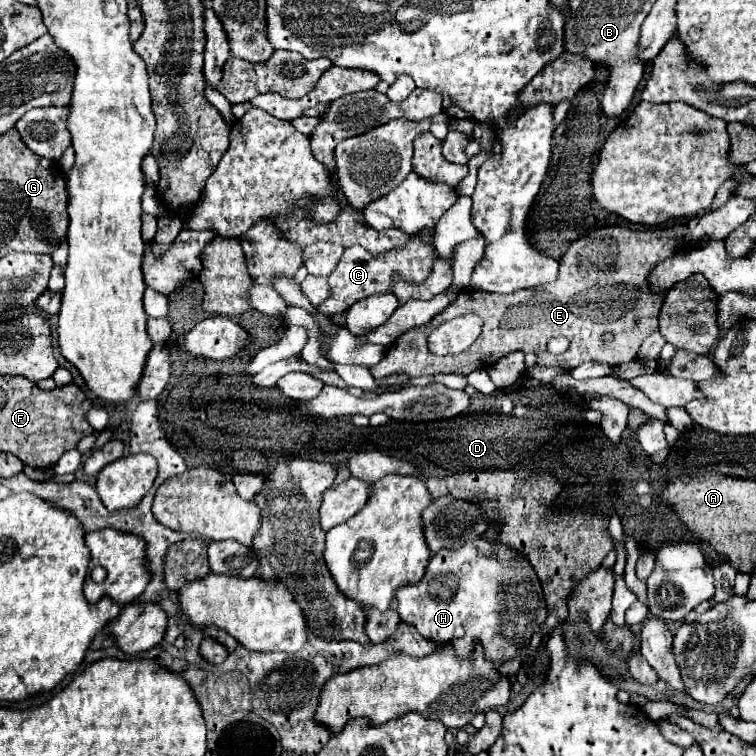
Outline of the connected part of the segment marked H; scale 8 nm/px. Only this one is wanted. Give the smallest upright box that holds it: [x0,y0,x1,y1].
[395,538,549,662]

